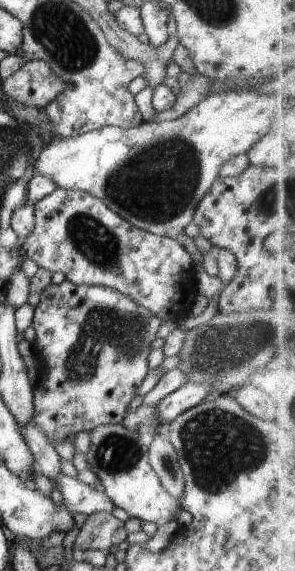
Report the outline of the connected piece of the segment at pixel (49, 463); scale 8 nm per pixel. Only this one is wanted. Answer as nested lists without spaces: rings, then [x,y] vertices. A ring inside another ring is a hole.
[[[33,419],[27,424],[27,427],[24,427],[22,436],[35,459],[37,471],[41,471],[53,483],[53,479],[61,473],[61,459],[55,447]]]

